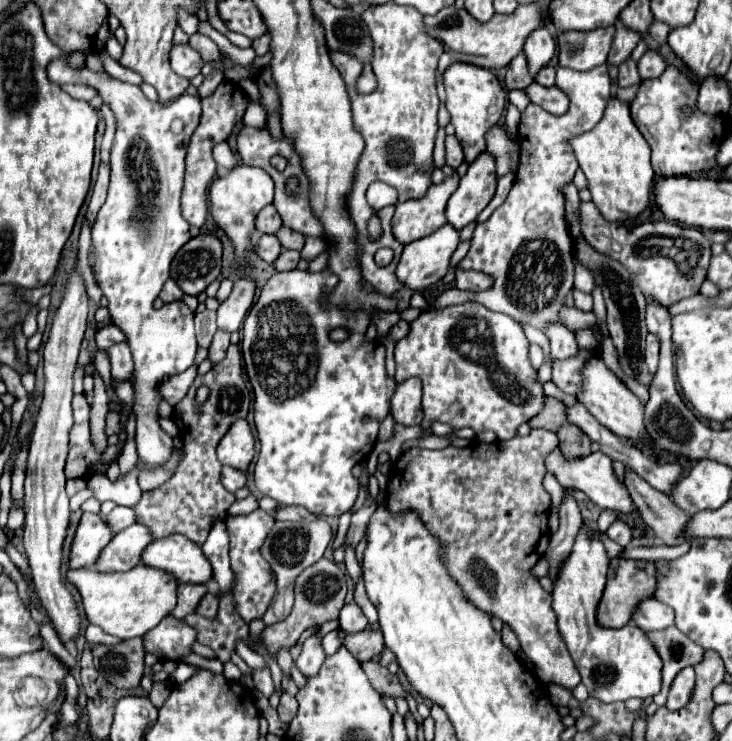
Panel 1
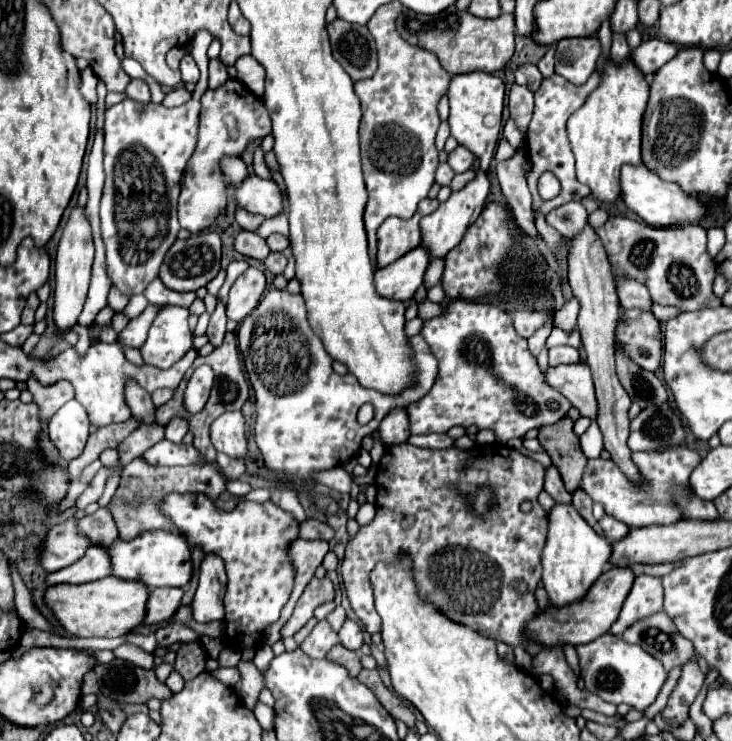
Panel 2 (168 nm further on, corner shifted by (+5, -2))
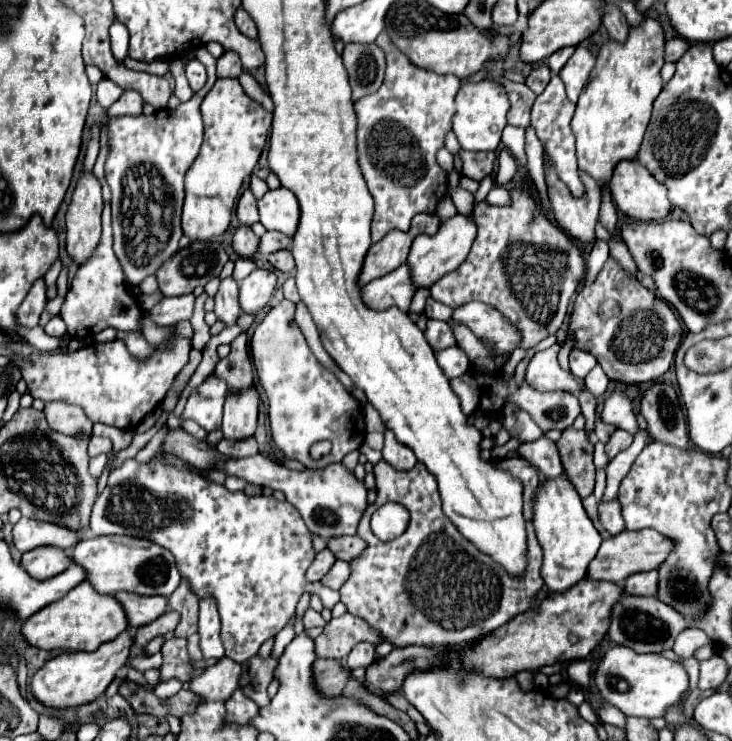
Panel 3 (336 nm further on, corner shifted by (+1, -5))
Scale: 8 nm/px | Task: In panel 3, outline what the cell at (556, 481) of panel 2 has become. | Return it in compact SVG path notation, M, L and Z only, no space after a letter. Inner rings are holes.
M539 437L537 441L531 441L529 445L521 445L519 453L523 453L533 465L537 465L537 469L545 477L557 477L563 471L557 445L555 441L547 437Z

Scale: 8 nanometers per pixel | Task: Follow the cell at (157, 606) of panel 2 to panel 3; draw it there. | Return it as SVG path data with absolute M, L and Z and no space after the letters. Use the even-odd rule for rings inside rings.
M113 593L113 597L121 603L129 627L143 627L151 621L155 621L159 615L167 611L167 599L165 597L143 597L139 593Z

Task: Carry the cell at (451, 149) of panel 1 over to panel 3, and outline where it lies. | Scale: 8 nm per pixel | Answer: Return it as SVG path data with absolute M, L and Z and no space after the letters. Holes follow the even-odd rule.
M461 151L459 157L463 161L465 177L481 181L483 177L493 173L493 167L495 167L495 153L493 151Z

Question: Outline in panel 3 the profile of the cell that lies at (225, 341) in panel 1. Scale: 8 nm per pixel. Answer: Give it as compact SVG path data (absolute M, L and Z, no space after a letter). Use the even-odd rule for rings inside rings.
M227 277L221 281L215 299L215 315L217 319L225 321L227 325L235 325L241 307L239 307L239 287L233 277Z

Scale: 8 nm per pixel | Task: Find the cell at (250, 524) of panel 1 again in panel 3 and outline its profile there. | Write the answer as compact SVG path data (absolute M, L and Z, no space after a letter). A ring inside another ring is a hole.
M153 457L149 463L127 459L121 467L111 471L107 487L91 513L91 531L93 535L131 535L149 539L171 549L177 569L181 577L187 579L191 591L199 599L215 599L221 617L225 655L237 663L257 655L259 647L285 627L295 613L299 597L309 589L305 571L315 559L311 533L291 503L277 501L271 495L247 497L243 491L231 493L225 485L205 479L191 467L169 465L159 457Z

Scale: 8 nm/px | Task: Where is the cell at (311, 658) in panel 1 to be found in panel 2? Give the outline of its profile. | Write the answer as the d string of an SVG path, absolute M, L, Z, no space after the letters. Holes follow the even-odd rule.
M321 620L313 632L305 638L305 642L301 644L301 650L309 656L309 658L325 658L327 652L331 650L331 646L335 646L339 642L337 634L331 630L331 626L327 624L327 620Z

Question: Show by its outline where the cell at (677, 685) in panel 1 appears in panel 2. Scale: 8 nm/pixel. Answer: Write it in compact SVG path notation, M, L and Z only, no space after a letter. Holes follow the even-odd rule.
M689 662L687 666L683 666L681 678L669 696L669 702L663 710L663 716L673 718L677 724L683 724L687 720L689 706L693 704L703 682L705 682L705 674L701 672L697 662Z

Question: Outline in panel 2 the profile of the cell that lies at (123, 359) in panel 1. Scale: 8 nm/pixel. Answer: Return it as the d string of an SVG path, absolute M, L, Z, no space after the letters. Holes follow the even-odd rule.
M129 380L125 384L125 400L133 412L133 416L141 418L141 422L155 422L153 420L153 402L151 402L151 394L147 390L143 390L135 380Z

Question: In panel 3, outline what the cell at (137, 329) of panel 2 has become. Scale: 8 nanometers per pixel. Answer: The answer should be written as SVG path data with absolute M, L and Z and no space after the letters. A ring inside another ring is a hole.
M181 295L181 297L165 297L159 305L149 311L149 317L157 325L175 325L179 321L189 321L193 315L195 295Z

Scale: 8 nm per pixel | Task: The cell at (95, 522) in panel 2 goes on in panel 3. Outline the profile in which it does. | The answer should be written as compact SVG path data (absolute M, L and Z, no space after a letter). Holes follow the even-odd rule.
M23 517L13 527L13 545L21 553L43 545L71 549L71 545L75 545L75 541L79 539L81 533L71 533L69 529L59 529L59 525L47 525L43 521L31 521L27 517Z

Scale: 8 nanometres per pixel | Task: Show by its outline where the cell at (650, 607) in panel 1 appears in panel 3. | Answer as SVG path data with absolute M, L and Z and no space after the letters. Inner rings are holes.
M655 571L633 573L623 581L623 589L631 595L655 595L655 581L657 581Z

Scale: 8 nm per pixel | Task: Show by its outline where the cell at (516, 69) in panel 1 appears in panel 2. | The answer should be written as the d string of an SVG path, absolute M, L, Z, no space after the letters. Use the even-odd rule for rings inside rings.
M523 64L523 66L519 66L515 70L515 82L527 86L531 92L535 92L539 88L541 80L543 80L543 76L539 74L539 70L537 70L535 64Z

